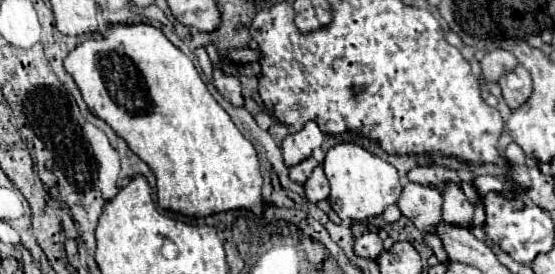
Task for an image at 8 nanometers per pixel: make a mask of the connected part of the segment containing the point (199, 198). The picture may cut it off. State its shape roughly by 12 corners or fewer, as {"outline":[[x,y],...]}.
{"outline":[[161,29],[65,69],[161,209],[263,215],[255,147]]}

